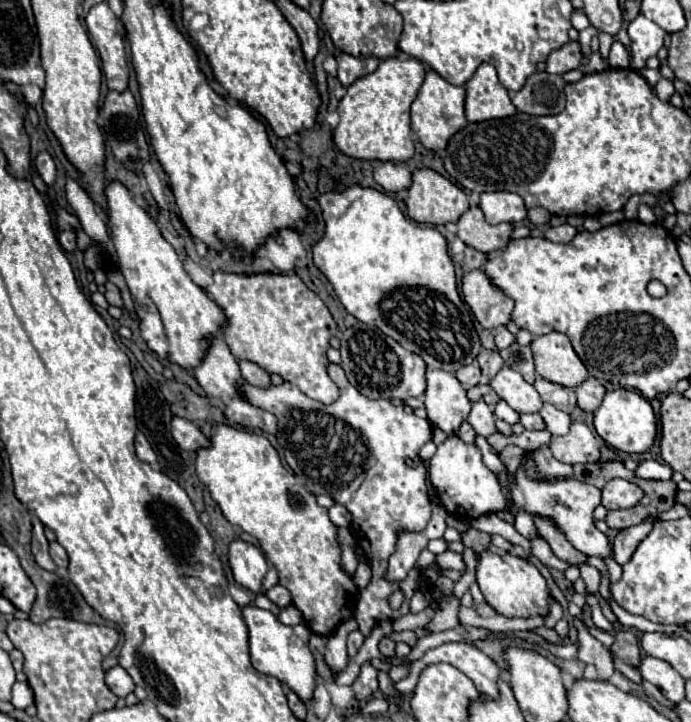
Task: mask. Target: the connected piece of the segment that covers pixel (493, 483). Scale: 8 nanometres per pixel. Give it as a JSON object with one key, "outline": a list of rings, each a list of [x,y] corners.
{"outline":[[[450,435],[442,445],[438,445],[436,455],[430,459],[428,477],[432,487],[438,491],[444,509],[458,519],[472,521],[482,515],[506,509],[506,499],[500,493],[500,483],[496,475],[484,465],[480,449],[474,443],[464,443],[458,435]]]}

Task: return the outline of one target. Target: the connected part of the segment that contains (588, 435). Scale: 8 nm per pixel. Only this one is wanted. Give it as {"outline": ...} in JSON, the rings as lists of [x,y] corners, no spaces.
{"outline":[[[572,423],[570,433],[564,437],[552,437],[550,449],[562,463],[596,463],[600,459],[600,445],[592,431],[584,423]]]}

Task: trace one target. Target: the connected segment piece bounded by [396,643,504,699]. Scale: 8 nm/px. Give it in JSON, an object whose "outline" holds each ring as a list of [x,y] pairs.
{"outline":[[[444,643],[444,645],[440,645],[440,647],[428,649],[428,651],[424,653],[424,657],[420,657],[418,661],[414,661],[414,663],[410,665],[410,675],[408,675],[406,679],[398,681],[398,683],[396,683],[396,689],[398,689],[400,693],[408,695],[408,693],[416,687],[420,673],[422,673],[428,665],[434,665],[434,663],[450,663],[450,665],[454,665],[456,669],[460,669],[464,675],[468,675],[468,677],[474,681],[474,685],[478,687],[478,691],[480,691],[482,695],[486,695],[486,697],[490,697],[490,699],[498,699],[498,697],[500,697],[498,679],[500,679],[500,675],[502,675],[504,671],[502,671],[486,653],[482,653],[480,649],[476,649],[474,645],[468,645],[468,643]]]}

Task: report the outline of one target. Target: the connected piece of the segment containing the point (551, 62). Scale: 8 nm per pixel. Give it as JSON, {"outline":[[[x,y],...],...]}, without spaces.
{"outline":[[[568,41],[566,45],[562,45],[560,49],[552,51],[548,55],[548,67],[546,71],[550,73],[566,73],[572,69],[578,69],[582,65],[582,49],[580,49],[580,41]]]}

